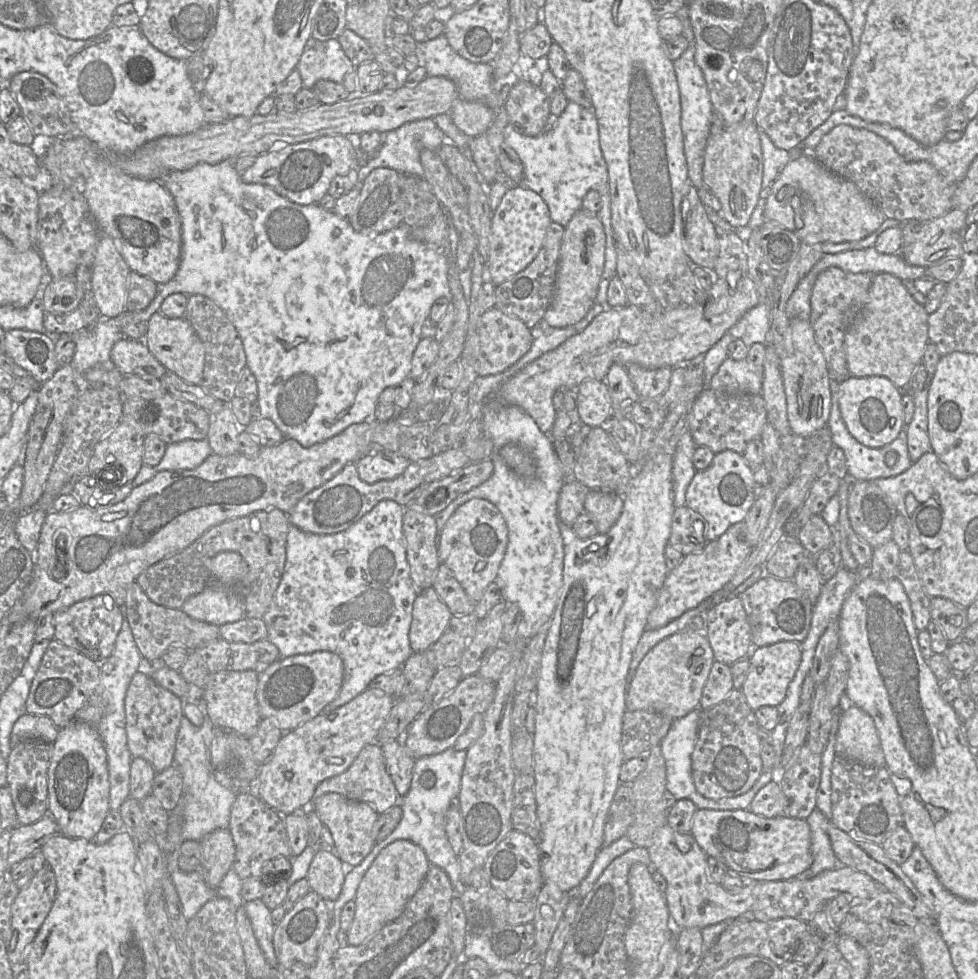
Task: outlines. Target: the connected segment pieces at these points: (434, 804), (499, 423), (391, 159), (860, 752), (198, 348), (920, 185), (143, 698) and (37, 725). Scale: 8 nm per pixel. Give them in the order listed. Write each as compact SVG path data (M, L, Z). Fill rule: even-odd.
M454 748L418 758L413 769L413 777L408 793L400 798L399 805L402 808L402 818L396 828L384 840L376 842L370 853L355 867L349 867L345 874L342 890L338 898L332 903L332 923L328 930L334 944L334 951L340 947L338 932L340 930L340 915L344 905L354 900L357 888L380 851L396 840L409 840L419 845L425 852L430 864L443 869L448 875L456 894L461 894L467 885L460 879L460 864L458 856L446 835L446 814L448 809L456 803L456 798L461 787L462 772L466 761L467 750L455 750Z
M543 322L541 329L534 333L530 349L515 364L501 373L478 376L469 395L472 401L483 404L481 421L484 433L493 442L493 462L491 477L481 485L461 494L443 511L436 514L437 549L442 530L456 509L471 499L485 499L501 512L508 529L508 542L504 558L500 564L497 579L503 600L516 604L522 620L518 627L517 639L527 642L552 618L563 585L564 545L557 517L557 499L566 481L563 465L559 460L552 438L543 433L534 419L522 408L498 401L495 396L499 387L519 373L535 359L576 335L573 326L555 328ZM507 443L515 443L525 450L535 461L536 472L532 478L517 476L503 461L499 450Z
M439 114L433 118L426 118L408 122L395 130L389 131L385 135L385 141L381 145L378 155L369 160L368 163L357 171L358 179L354 186L361 189L366 177L377 168L391 168L404 174L413 174L424 177L424 169L420 160L420 151L423 148L438 151L446 138L464 151L468 152L468 145L471 137L461 131L452 121L450 114Z
M856 705L840 716L835 752L866 766L885 766L885 757L874 721Z
M160 311L147 321L145 343L155 358L170 372L190 384L199 385L203 379L205 347L191 323L185 318L168 318Z
M840 124L825 134L814 150L816 160L836 175L852 182L883 212L886 218L898 221L911 219L928 222L939 218L953 209L952 198L958 183L946 182L938 170L925 161L908 161L895 150L893 145L864 128Z
M144 668L132 678L125 696L126 734L133 757L146 759L156 772L174 764L176 739L183 715L184 701L160 686Z
M24 714L14 724L11 732L11 747L26 740L53 744L59 728L45 715Z

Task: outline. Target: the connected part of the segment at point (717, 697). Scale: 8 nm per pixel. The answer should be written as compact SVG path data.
M714 661L703 688L699 707L703 710L710 709L724 700L732 689L731 667L721 662Z

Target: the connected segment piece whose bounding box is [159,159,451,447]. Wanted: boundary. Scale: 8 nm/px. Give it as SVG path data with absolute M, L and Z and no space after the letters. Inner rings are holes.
M227 159L227 160L224 160L224 161L222 161L222 162L220 162L220 163L217 163L217 164L208 164L208 163L201 163L201 164L197 164L197 165L195 165L195 166L193 166L193 167L192 167L192 168L190 168L190 169L187 169L187 170L183 170L183 171L173 171L173 172L170 172L170 173L168 173L168 174L166 174L166 175L165 175L165 176L163 176L163 177L162 177L162 178L161 178L161 179L160 179L160 180L159 180L159 181L161 181L161 183L162 183L162 184L163 184L163 185L164 185L164 186L165 186L165 188L166 188L166 189L167 189L167 190L168 190L168 191L169 191L169 192L170 192L170 193L171 193L171 195L172 195L172 196L173 196L173 198L174 198L174 200L175 200L175 204L176 204L176 207L177 207L177 210L178 210L178 212L179 212L179 215L180 215L180 218L181 218L181 230L182 230L182 245L181 245L181 258L180 258L180 265L179 265L179 269L178 269L178 271L177 271L177 273L176 273L176 275L175 275L175 276L174 276L174 277L173 277L173 278L172 278L172 279L171 279L171 280L170 280L170 281L169 281L169 282L167 282L167 283L165 283L165 284L163 284L163 285L162 285L162 286L165 286L165 285L167 285L167 284L169 284L169 283L171 283L171 282L172 282L172 283L173 283L173 287L176 287L176 288L175 288L175 289L180 289L180 293L184 293L184 294L186 294L186 295L187 295L187 296L190 296L190 295L194 295L194 294L199 294L199 295L203 295L203 296L205 296L205 297L208 297L208 298L210 298L210 299L211 299L211 300L213 300L213 301L214 301L214 302L215 302L215 303L217 303L217 304L218 304L218 305L219 305L219 306L220 306L220 307L221 307L221 308L222 308L222 310L223 310L223 311L224 311L224 312L225 312L225 314L226 314L226 315L227 315L227 317L228 317L228 319L229 319L229 320L230 320L230 321L231 321L231 322L232 322L232 323L233 323L233 325L234 325L234 326L235 326L235 328L236 328L236 330L237 330L237 331L238 331L238 333L239 333L239 335L240 335L240 337L241 337L241 340L242 340L242 343L243 343L243 347L244 347L244 351L245 351L245 354L246 354L246 361L247 361L247 368L249 368L249 369L250 369L250 370L251 370L251 371L252 371L252 373L253 373L253 375L254 375L254 376L255 376L255 378L256 378L256 381L257 381L257 386L258 386L258 399L257 399L257 402L258 402L258 404L259 404L259 406L260 406L260 410L261 410L261 416L262 416L262 417L264 417L264 418L269 418L269 419L271 419L271 420L272 420L272 421L273 421L273 422L274 422L274 423L275 423L275 425L276 425L276 426L277 426L277 427L278 427L278 428L279 428L279 430L280 430L280 431L281 431L281 432L282 432L282 433L283 433L283 435L284 435L284 436L285 436L285 439L287 439L287 438L291 438L291 439L294 439L294 440L296 440L296 441L298 441L298 442L299 442L299 443L300 443L300 444L301 444L301 445L302 445L302 446L304 446L304 447L310 447L310 446L312 446L312 445L314 445L314 444L316 444L316 443L320 443L320 442L322 442L322 441L325 441L325 440L327 440L327 439L329 439L329 438L331 438L331 437L333 437L333 436L334 436L334 435L337 435L337 434L339 434L339 433L340 433L340 432L342 432L342 431L343 431L343 430L344 430L344 429L346 429L346 428L347 428L347 427L348 427L348 426L350 426L350 425L353 425L353 424L356 424L356 423L360 423L360 422L363 422L363 421L366 421L366 420L370 420L370 419L371 419L371 418L372 418L372 417L373 417L373 411L374 411L374 409L375 409L375 407L376 407L376 405L377 405L377 403L378 403L378 397L379 397L379 395L380 395L380 393L381 393L381 392L382 392L382 391L383 391L383 390L384 390L384 389L385 389L385 388L386 388L386 387L390 387L390 386L392 386L392 387L394 387L394 386L396 386L396 385L397 385L397 384L399 384L399 383L400 383L400 382L401 382L401 381L402 381L402 380L403 380L403 379L405 379L405 378L406 378L406 377L408 377L408 376L410 376L410 370L411 370L411 365L412 365L412 357L413 357L413 353L414 353L414 350L415 350L415 348L416 348L416 346L417 346L417 344L418 344L418 342L419 342L419 340L420 340L420 339L421 339L421 337L422 337L422 336L421 336L421 327L422 327L422 324L423 324L423 322L424 322L424 320L425 320L425 319L426 319L426 318L427 318L427 317L429 317L429 311L430 311L430 308L431 308L431 306L432 306L432 304L433 304L433 303L434 303L434 302L435 302L435 301L436 301L436 300L437 300L437 299L439 299L439 298L440 298L440 297L447 297L447 298L449 298L449 299L450 299L450 301L451 301L451 292L450 292L450 287L449 287L449 261L448 261L448 257L447 257L447 255L446 255L446 254L445 254L445 251L444 251L444 249L441 249L441 248L439 248L439 247L437 247L437 246L435 246L435 245L427 245L427 244L425 244L425 243L422 243L422 242L419 242L419 241L417 241L417 240L415 240L415 239L413 239L413 238L412 238L412 237L411 237L411 235L410 235L410 231L411 231L411 228L413 228L413 227L410 227L410 226L408 226L408 225L406 225L406 224L402 224L402 223L401 223L401 224L400 224L400 225L399 225L399 226L397 226L397 227L395 227L395 228L393 228L393 229L391 229L391 230L389 230L389 231L386 231L386 232L382 232L382 233L379 233L379 234L376 234L376 235L366 235L366 234L361 234L361 233L358 233L358 232L356 232L356 231L355 231L355 230L354 230L354 229L353 229L353 228L352 228L352 226L351 226L351 225L350 225L350 223L349 223L349 221L348 221L348 220L347 220L347 218L343 218L343 217L341 217L341 216L339 216L339 215L337 215L337 214L336 214L336 213L335 213L335 212L334 212L334 211L332 211L332 210L325 210L325 209L323 209L323 208L322 208L322 207L320 207L320 206L319 206L319 205L318 205L318 204L316 204L316 203L315 203L315 204L308 204L308 205L302 205L302 204L298 204L298 203L295 203L295 202L292 202L292 201L291 201L291 200L289 200L289 199L288 199L288 198L286 198L286 197L284 197L284 196L282 196L282 195L280 195L280 194L279 194L279 193L277 193L277 192L276 192L276 191L275 191L275 190L273 190L273 189L272 189L272 188L270 188L270 187L268 187L268 186L266 186L266 185L263 185L263 184L259 184L259 183L245 183L245 182L243 182L243 181L242 181L242 179L241 179L241 174L240 174L240 173L239 173L239 172L238 172L238 171L237 171L237 170L236 170L236 168L235 168L235 165L234 165L234 160L235 160L235 159Z

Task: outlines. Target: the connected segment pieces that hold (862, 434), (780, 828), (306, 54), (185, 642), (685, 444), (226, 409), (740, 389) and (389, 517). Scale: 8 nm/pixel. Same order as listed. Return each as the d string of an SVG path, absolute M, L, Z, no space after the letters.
M848 376L839 383L838 406L850 434L869 448L881 448L893 442L904 428L902 392L883 376Z
M697 809L693 815L691 834L697 841L698 845L707 856L712 856L719 860L725 866L725 873L739 876L744 880L757 880L757 881L778 881L789 880L804 873L812 864L812 850L811 850L811 835L810 827L806 820L799 818L792 818L788 816L778 816L773 818L766 818L757 815L747 810L710 810L710 809Z
M310 37L296 70L300 73L303 88L312 89L319 80L342 84L345 75L355 68L337 39L322 41Z
M137 581L127 589L125 605L134 640L144 661L161 662L164 652L173 645L181 645L192 651L220 638L218 626L193 619L180 608L172 609L154 603Z
M687 430L676 444L672 463L673 504L675 508L685 506L685 494L696 470L692 456L696 448L690 432Z
M225 405L217 413L211 413L207 439L212 452L221 456L239 453L238 436L241 429L230 405Z
M727 357L709 381L709 386L719 392L761 395L762 380L762 366L752 365L745 359L736 361Z
M382 500L355 524L342 532L331 535L307 533L292 524L290 525L286 541L285 569L279 586L273 596L272 603L263 615L262 620L267 627L267 640L278 648L282 658L298 654L310 654L317 651L329 651L337 654L342 659L344 664L344 677L341 689L336 698L321 710L321 714L327 715L336 708L350 702L365 691L373 679L379 675L401 668L413 654L409 641L409 631L412 622L413 604L418 595L418 590L411 579L410 567L406 557L406 538L403 532L404 511L405 507L397 502L393 500Z

